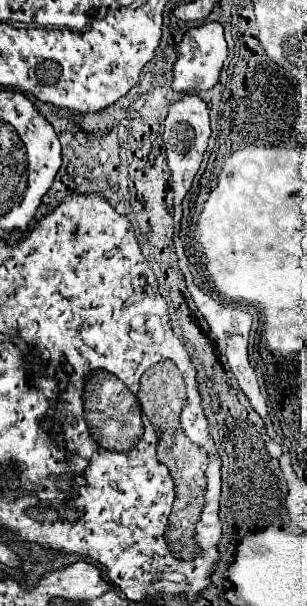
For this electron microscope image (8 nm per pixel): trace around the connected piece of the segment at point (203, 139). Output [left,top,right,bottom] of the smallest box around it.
[164,95,210,197]

